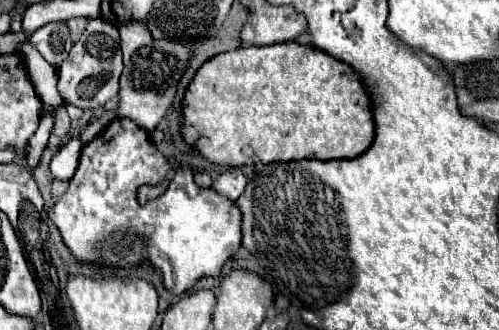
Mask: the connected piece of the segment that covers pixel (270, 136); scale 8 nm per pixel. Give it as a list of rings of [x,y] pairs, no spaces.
[[[284,41],[284,43],[264,45],[264,47],[240,47],[240,49],[232,49],[232,51],[212,57],[198,69],[198,73],[194,75],[190,87],[184,95],[184,101],[182,101],[182,113],[184,113],[182,133],[190,145],[194,145],[206,159],[210,159],[212,163],[218,163],[218,165],[254,165],[258,161],[272,163],[272,161],[298,161],[298,159],[320,159],[320,161],[354,159],[372,145],[374,135],[376,135],[374,113],[370,107],[372,107],[370,95],[366,93],[362,77],[348,63],[334,59],[332,55],[328,55],[324,51],[318,51],[310,43],[300,45],[298,41]]]

